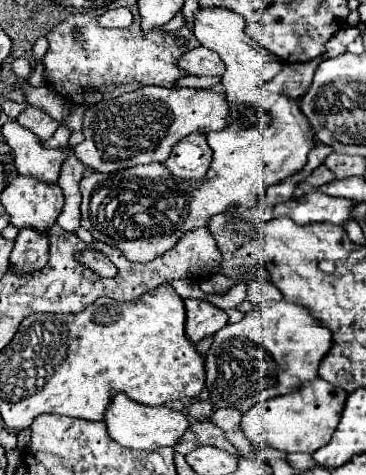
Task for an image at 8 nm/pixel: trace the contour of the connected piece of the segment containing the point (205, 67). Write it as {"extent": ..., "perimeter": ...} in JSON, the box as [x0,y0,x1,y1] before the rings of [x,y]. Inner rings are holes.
{"extent":[178,47,224,75],"perimeter":[[[198,47],[188,51],[180,63],[178,63],[186,73],[190,75],[222,75],[224,73],[224,63],[220,61],[218,53]]]}

